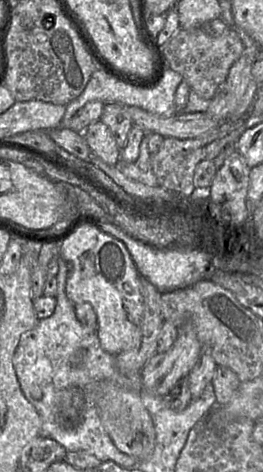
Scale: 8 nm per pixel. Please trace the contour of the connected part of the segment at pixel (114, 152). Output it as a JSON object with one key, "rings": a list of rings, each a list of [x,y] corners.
{"rings":[[[100,120],[85,130],[84,139],[92,155],[110,166],[116,166],[121,154],[109,128]]]}

